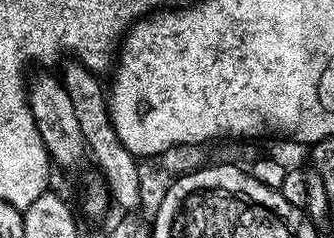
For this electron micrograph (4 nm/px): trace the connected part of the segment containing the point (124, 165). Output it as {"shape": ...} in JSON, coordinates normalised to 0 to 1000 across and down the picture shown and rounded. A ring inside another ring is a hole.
{"shape":[[[204,252],[192,277],[186,340],[210,424],[222,437],[222,471],[234,483],[234,525],[246,538],[246,571],[260,643],[287,676],[299,706],[305,761],[323,790],[332,845],[347,849],[371,878],[371,891],[395,891],[419,849],[419,714],[413,668],[353,588],[353,555],[341,555],[341,529],[323,487],[323,429],[317,378],[299,366],[299,345],[284,307],[260,294],[234,252]]]}

